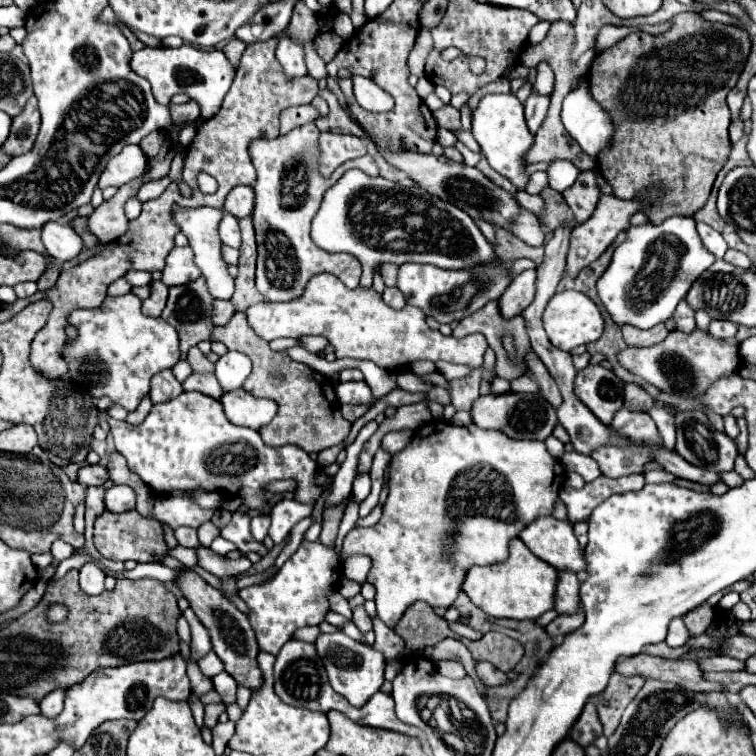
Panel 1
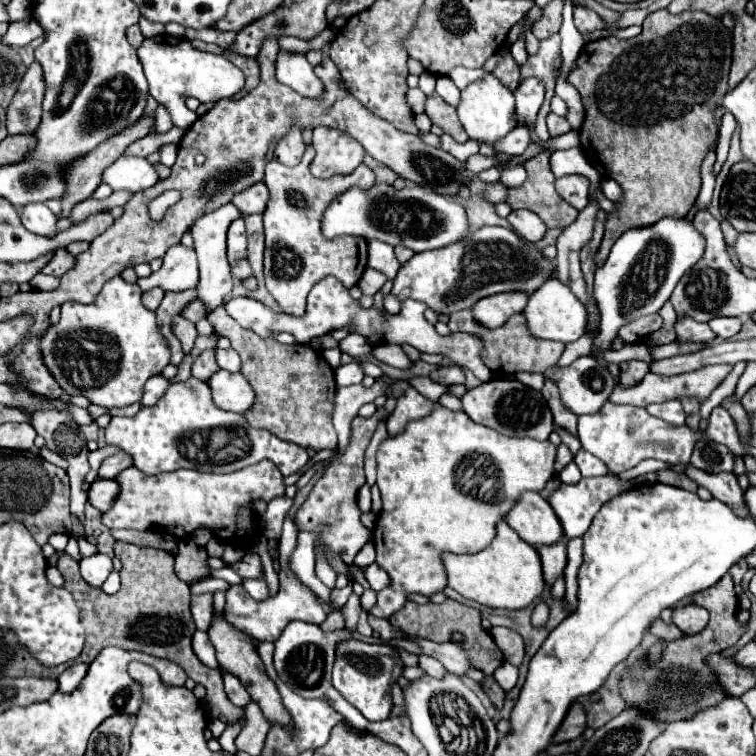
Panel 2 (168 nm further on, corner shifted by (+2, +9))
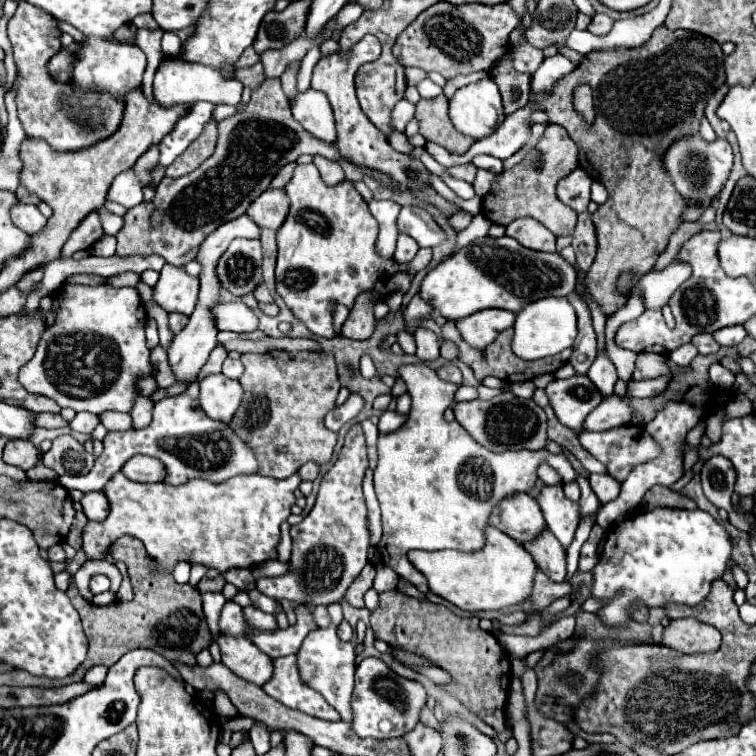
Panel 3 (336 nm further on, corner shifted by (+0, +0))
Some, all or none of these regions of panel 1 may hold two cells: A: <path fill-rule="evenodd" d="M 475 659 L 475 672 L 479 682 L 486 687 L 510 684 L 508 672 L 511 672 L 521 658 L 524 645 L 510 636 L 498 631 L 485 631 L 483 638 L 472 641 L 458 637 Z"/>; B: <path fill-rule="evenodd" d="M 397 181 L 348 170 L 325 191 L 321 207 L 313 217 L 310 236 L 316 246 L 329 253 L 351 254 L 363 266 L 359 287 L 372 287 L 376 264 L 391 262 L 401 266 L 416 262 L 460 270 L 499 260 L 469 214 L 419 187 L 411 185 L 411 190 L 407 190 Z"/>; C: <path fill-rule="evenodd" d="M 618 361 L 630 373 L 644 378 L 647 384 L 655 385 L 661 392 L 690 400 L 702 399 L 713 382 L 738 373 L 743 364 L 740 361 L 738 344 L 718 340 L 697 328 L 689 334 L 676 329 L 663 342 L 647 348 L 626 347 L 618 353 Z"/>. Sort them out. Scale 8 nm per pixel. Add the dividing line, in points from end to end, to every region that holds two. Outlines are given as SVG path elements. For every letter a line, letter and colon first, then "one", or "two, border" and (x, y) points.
A: two, border (476, 662), (481, 660), (488, 661), (506, 673)
B: one
C: one

